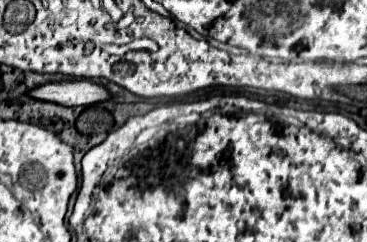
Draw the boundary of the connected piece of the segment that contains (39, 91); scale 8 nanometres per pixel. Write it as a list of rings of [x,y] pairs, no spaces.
[[[74,80],[74,82],[48,82],[30,92],[32,98],[56,102],[62,106],[90,106],[102,100],[108,100],[110,94],[104,86],[94,84],[90,80]]]

